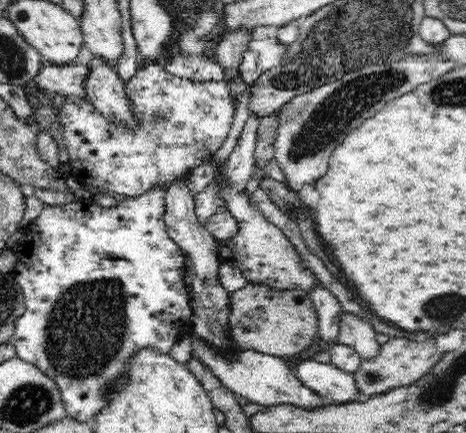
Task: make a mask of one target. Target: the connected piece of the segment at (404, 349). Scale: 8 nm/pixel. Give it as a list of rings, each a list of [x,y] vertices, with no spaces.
[[[429,336],[424,342],[412,341],[406,337],[394,337],[380,346],[380,352],[376,358],[362,360],[358,370],[352,372],[352,375],[358,385],[358,391],[367,398],[420,380],[440,362],[444,353],[438,349],[434,336]]]

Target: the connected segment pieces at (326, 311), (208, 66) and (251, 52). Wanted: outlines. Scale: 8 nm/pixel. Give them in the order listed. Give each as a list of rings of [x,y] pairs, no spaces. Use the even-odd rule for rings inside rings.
[[[316,285],[310,292],[318,315],[319,336],[324,342],[336,342],[339,336],[340,316],[345,311],[336,296],[323,285]]]
[[[179,53],[166,63],[166,70],[180,77],[188,77],[192,81],[222,80],[227,82],[227,76],[219,64],[216,64],[214,60],[210,61],[208,58],[194,55]]]
[[[277,37],[264,38],[262,40],[252,39],[242,54],[240,60],[240,77],[247,83],[255,81],[263,72],[274,68],[281,63],[286,45],[280,43]]]

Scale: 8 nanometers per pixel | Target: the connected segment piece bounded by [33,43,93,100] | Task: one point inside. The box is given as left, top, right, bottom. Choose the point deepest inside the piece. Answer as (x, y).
(68, 79)

